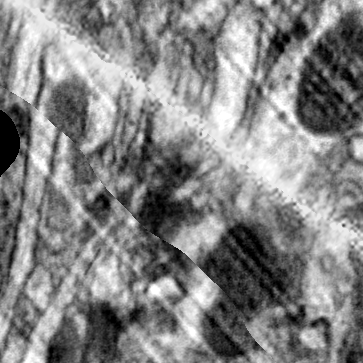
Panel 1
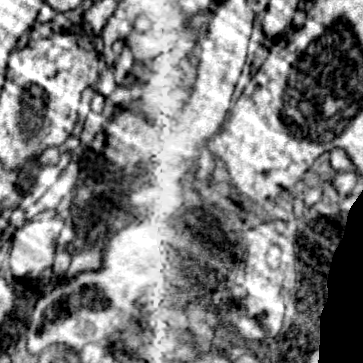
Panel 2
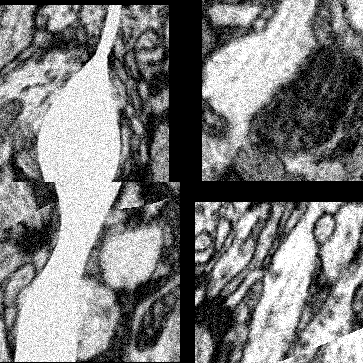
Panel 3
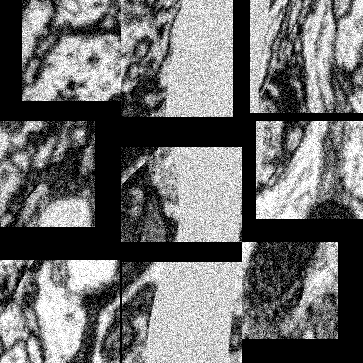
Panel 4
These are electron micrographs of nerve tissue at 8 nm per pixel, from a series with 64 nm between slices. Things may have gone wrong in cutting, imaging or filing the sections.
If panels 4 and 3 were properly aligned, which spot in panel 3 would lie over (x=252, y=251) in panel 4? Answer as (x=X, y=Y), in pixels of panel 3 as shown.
(x=281, y=97)

